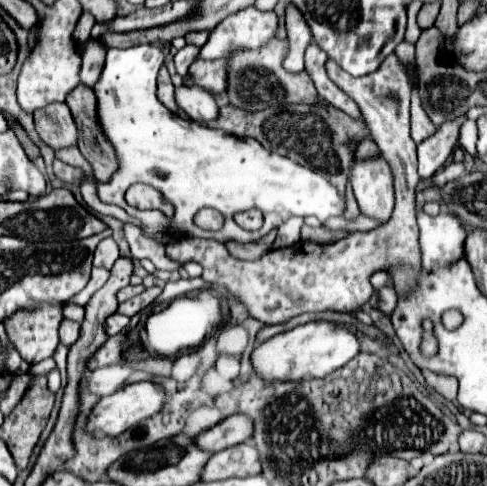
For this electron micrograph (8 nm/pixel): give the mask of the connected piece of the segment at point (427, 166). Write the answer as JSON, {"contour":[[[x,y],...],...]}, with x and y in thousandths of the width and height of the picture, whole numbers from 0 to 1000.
{"contour":[[[943,239],[934,247],[914,251],[889,280],[881,280],[856,300],[864,366],[885,366],[901,346],[910,346],[918,325],[930,317],[930,305],[943,284],[943,267],[955,247],[959,247],[955,239]]]}

